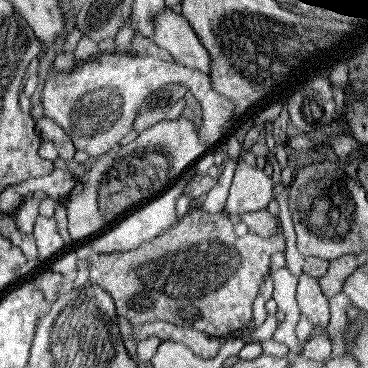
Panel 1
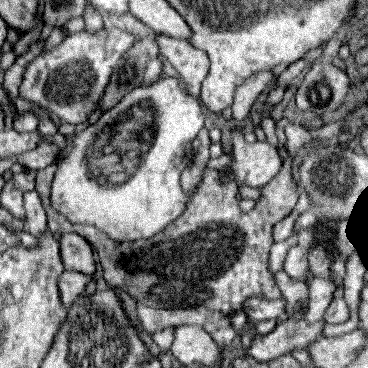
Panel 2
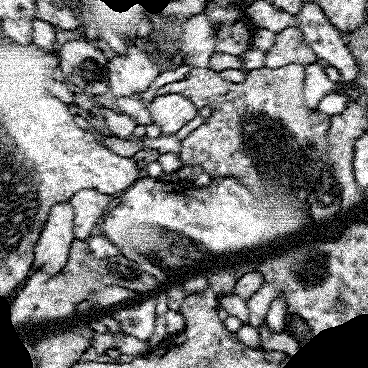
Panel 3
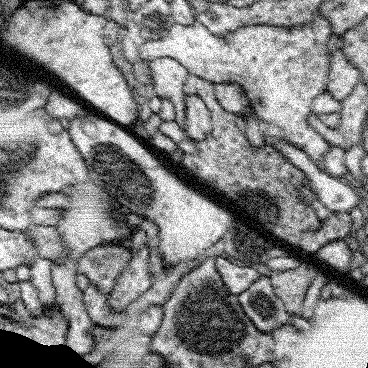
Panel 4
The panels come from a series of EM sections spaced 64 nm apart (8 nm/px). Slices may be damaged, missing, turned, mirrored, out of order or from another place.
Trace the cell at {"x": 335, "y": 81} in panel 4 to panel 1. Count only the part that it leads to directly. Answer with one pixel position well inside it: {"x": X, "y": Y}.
{"x": 319, "y": 350}

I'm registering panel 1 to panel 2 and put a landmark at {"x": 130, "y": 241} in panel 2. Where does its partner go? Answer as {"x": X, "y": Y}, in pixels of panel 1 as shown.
{"x": 119, "y": 251}

